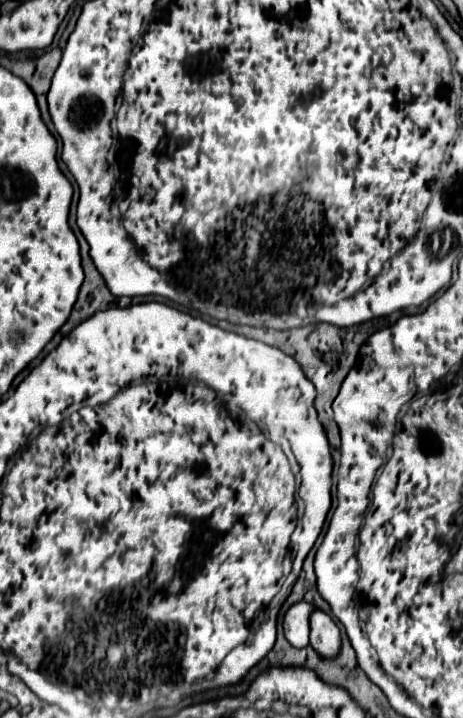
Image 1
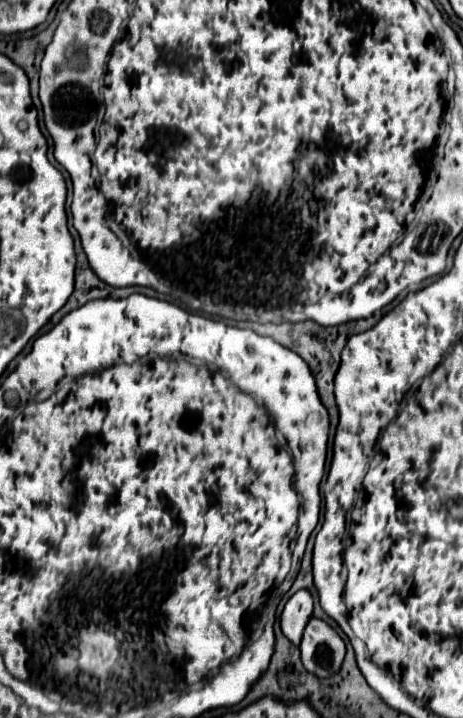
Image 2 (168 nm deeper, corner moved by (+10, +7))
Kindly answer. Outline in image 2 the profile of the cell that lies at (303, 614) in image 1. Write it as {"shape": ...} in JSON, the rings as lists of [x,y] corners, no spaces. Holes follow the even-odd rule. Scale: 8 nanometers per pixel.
{"shape":[[[298,590],[284,606],[282,616],[280,616],[280,628],[284,632],[284,636],[292,642],[292,644],[300,644],[304,626],[308,622],[308,618],[312,616],[312,596],[308,590]]]}

